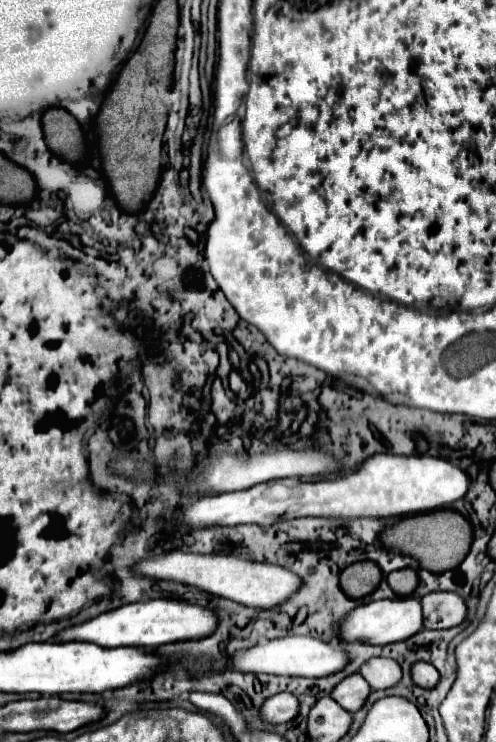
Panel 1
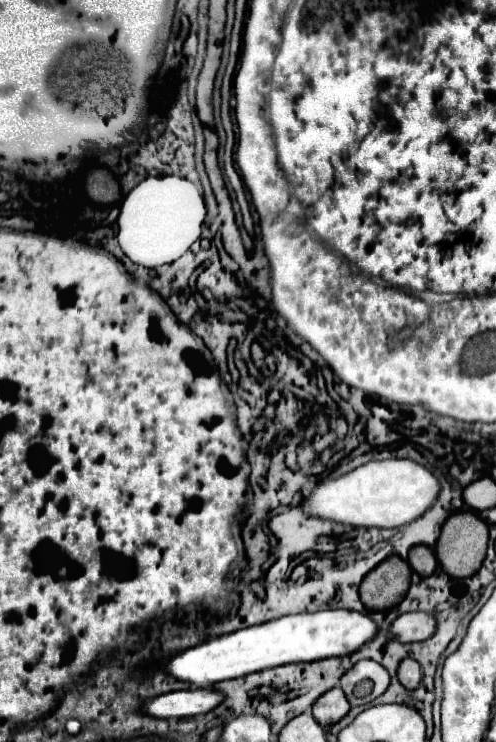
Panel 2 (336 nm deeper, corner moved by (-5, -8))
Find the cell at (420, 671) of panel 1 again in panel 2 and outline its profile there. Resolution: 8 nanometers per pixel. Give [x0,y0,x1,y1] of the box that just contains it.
[397,658,423,690]

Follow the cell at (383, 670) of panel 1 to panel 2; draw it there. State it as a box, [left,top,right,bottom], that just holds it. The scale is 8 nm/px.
[341,660,389,706]

